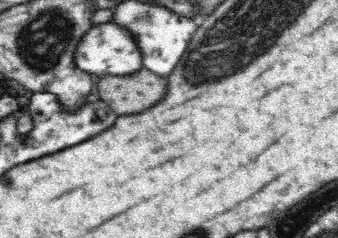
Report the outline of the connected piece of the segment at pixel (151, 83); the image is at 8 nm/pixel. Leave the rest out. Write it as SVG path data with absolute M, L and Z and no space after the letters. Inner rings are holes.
M139 69L125 77L101 77L97 83L99 97L117 113L129 115L145 111L157 103L167 89L167 79L153 75L151 71Z

